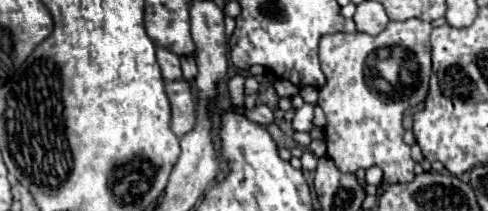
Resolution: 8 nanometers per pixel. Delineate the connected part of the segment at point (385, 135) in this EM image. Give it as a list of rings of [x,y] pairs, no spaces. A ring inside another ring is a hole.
[[[410,19],[410,21],[390,21],[388,27],[380,35],[366,35],[366,33],[332,33],[324,35],[318,45],[320,53],[320,63],[322,71],[326,75],[326,85],[320,89],[318,105],[326,113],[326,145],[328,145],[328,157],[336,163],[336,167],[342,173],[352,173],[356,175],[360,169],[370,169],[370,167],[380,167],[384,177],[382,183],[378,185],[378,195],[382,195],[390,185],[396,183],[410,183],[414,179],[414,159],[410,157],[410,147],[402,141],[404,127],[402,127],[402,115],[406,109],[422,103],[426,89],[428,89],[428,79],[432,73],[432,63],[430,63],[430,33],[432,25]],[[382,49],[390,51],[402,51],[402,55],[396,57],[396,67],[398,67],[398,79],[390,81],[384,77],[386,83],[386,93],[378,91],[374,87],[376,81],[380,81],[380,71],[378,65],[372,61],[372,55],[378,57]]]

